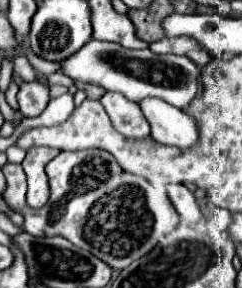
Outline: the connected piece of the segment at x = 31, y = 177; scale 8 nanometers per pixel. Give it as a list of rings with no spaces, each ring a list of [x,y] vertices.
[[[33,147],[27,151],[27,157],[21,165],[25,169],[29,185],[45,185],[45,189],[49,189],[47,177],[43,173],[45,173],[47,161],[51,161],[51,157],[55,157],[57,153],[59,149],[47,149],[47,147]]]

